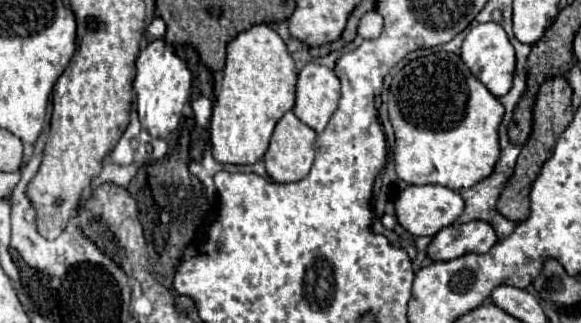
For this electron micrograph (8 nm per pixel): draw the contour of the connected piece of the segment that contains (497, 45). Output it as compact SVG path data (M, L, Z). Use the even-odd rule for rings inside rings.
M486 22L486 24L478 24L476 28L472 28L462 44L462 60L468 64L472 74L482 84L486 84L486 88L494 96L500 98L500 96L508 94L508 90L512 88L512 76L514 76L514 68L516 68L516 52L500 24Z

